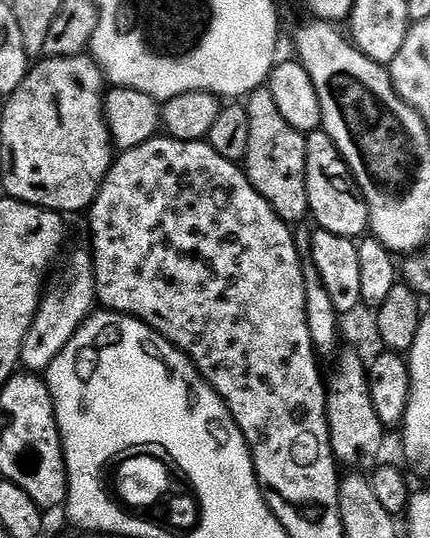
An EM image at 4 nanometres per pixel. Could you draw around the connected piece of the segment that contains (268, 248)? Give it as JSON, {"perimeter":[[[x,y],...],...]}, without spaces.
{"perimeter":[[[153,137],[138,145],[136,148],[130,148],[123,153],[115,156],[114,162],[108,175],[104,178],[104,184],[100,187],[100,192],[96,194],[96,201],[90,208],[90,216],[92,215],[92,241],[90,241],[91,250],[94,252],[96,264],[96,298],[101,308],[116,311],[119,315],[132,315],[136,319],[142,320],[146,325],[150,325],[159,335],[166,337],[172,342],[182,354],[187,355],[191,363],[200,372],[200,378],[206,380],[209,385],[217,391],[224,399],[224,404],[228,406],[228,412],[232,414],[232,419],[240,426],[240,432],[244,435],[244,440],[248,442],[249,449],[252,450],[252,464],[256,467],[256,477],[261,484],[269,492],[273,491],[278,498],[289,508],[302,507],[300,509],[323,509],[326,511],[337,510],[337,503],[341,494],[341,476],[336,476],[336,467],[338,468],[338,460],[332,454],[332,442],[330,441],[330,429],[328,428],[328,392],[329,388],[324,387],[324,379],[320,376],[320,367],[316,364],[318,360],[318,352],[312,343],[310,328],[307,324],[307,285],[304,276],[304,268],[306,266],[302,254],[296,247],[293,228],[288,223],[280,219],[278,213],[275,212],[267,200],[256,191],[252,180],[245,174],[245,168],[237,165],[235,162],[217,153],[208,141],[197,141],[195,143],[187,143],[181,139],[173,139],[171,137]]]}

